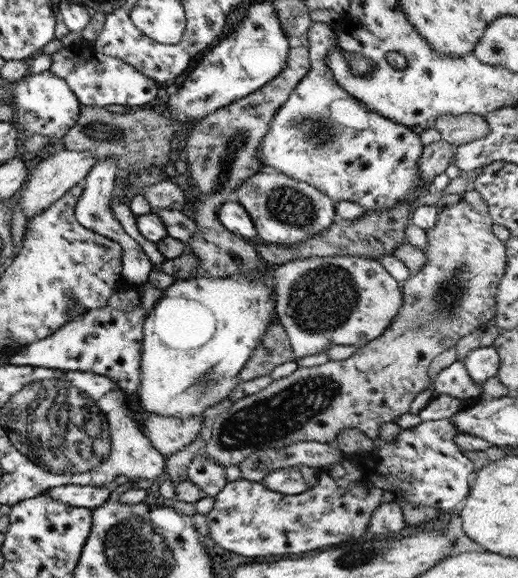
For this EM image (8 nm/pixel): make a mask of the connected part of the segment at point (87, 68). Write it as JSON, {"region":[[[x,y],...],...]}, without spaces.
{"region":[[[87,44],[62,47],[50,54],[49,74],[61,78],[71,89],[80,105],[106,107],[109,104],[121,106],[148,106],[155,98],[157,84],[120,59],[97,53]]]}

